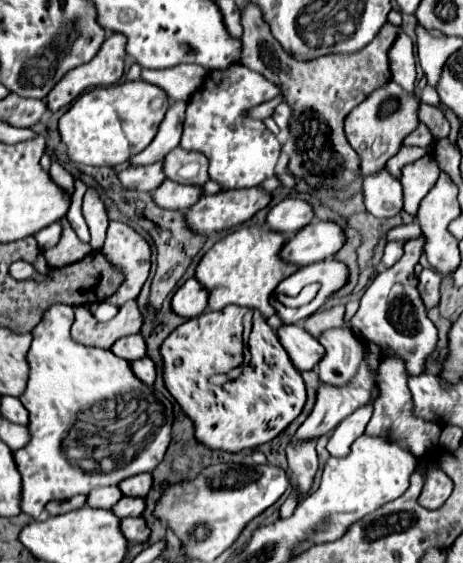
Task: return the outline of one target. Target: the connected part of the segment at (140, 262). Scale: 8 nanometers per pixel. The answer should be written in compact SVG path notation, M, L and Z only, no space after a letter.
M110 221L108 227L108 235L106 235L106 243L100 251L104 257L108 257L108 261L112 261L112 267L116 267L116 271L120 271L124 275L124 281L120 283L120 287L116 289L116 295L106 297L106 303L112 303L116 307L122 307L126 301L132 301L138 297L138 287L144 285L148 271L150 271L150 245L146 243L146 239L142 235L138 235L130 225L126 223L118 223L118 221Z

